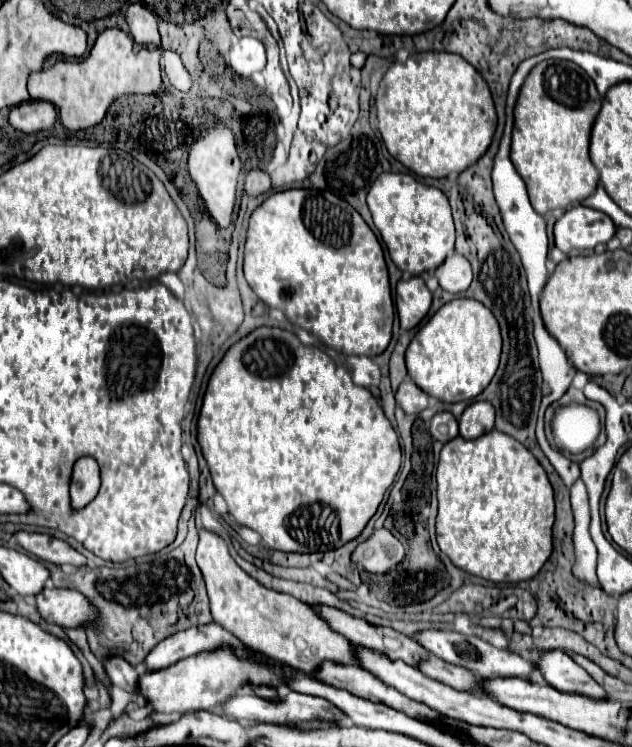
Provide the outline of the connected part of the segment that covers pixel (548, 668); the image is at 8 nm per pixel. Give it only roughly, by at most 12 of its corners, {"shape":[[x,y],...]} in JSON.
{"shape":[[561,650],[535,670],[561,692],[605,698],[605,690]]}

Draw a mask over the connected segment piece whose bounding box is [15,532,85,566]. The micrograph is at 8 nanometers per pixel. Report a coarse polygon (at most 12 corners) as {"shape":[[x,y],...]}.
{"shape":[[15,532],[33,556],[51,564],[83,566],[67,542],[39,532]]}

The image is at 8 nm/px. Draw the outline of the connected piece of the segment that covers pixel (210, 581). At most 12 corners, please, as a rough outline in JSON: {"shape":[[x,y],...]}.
{"shape":[[199,530],[213,620],[303,672],[357,664],[309,604],[273,592]]}

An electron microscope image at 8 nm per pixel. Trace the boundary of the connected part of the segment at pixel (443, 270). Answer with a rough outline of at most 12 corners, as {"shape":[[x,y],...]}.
{"shape":[[453,252],[435,270],[439,286],[451,294],[471,284],[471,264]]}

